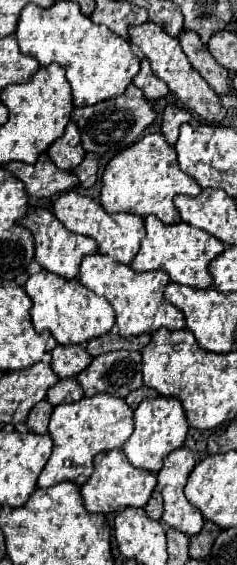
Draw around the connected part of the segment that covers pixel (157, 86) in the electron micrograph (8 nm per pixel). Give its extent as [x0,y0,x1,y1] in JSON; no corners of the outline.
[133,58,169,100]

